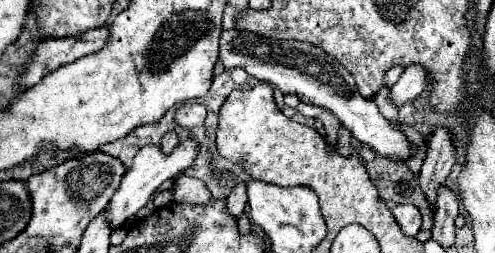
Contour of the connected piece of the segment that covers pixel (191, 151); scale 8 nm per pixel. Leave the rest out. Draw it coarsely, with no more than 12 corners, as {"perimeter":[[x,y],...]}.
{"perimeter":[[197,138],[171,154],[143,146],[107,208],[113,228],[137,216],[149,196],[201,154]]}

